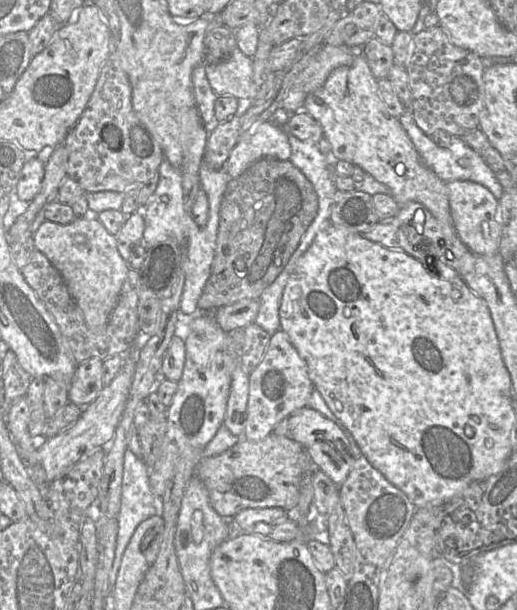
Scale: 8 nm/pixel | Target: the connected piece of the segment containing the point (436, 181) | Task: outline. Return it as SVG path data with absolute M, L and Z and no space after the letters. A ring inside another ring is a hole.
M361 49L361 53L355 57L351 65L334 69L323 86L306 97L303 110L321 125L324 137L331 145L331 159L345 160L361 167L365 173L369 173L375 180L387 186L390 189L390 195L399 205L407 202L421 203L440 223L453 227L446 182L423 164L399 119L388 112L380 98L377 80Z

